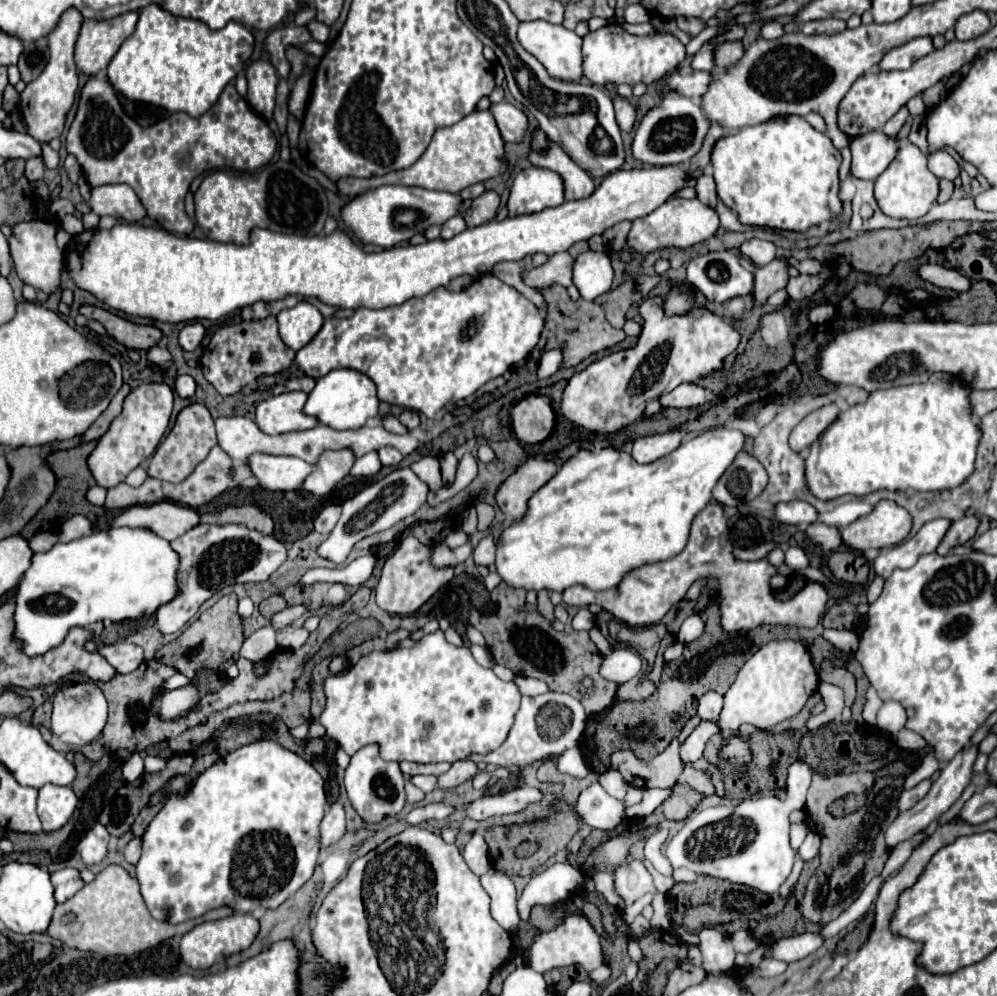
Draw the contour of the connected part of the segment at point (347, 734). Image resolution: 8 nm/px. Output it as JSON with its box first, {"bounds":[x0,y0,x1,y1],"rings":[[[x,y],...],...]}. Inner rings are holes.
{"bounds":[319,630,521,764],"rings":[[[435,630],[427,636],[423,636],[417,644],[413,644],[411,648],[395,648],[395,650],[387,650],[387,652],[369,652],[365,654],[355,666],[351,666],[347,672],[343,674],[333,674],[327,676],[323,682],[323,692],[327,698],[327,706],[319,718],[319,722],[325,726],[327,736],[333,738],[349,756],[355,754],[359,748],[363,748],[365,744],[379,744],[381,746],[381,756],[383,760],[395,760],[395,762],[419,762],[419,764],[429,764],[429,762],[455,762],[461,758],[467,758],[469,754],[487,754],[495,748],[499,748],[499,744],[503,744],[503,740],[507,738],[513,722],[515,722],[515,714],[519,710],[519,702],[521,702],[521,692],[517,688],[515,682],[503,682],[499,680],[493,670],[483,668],[481,664],[475,662],[475,658],[471,656],[471,650],[467,646],[453,646],[445,640],[445,634],[441,630]]]}

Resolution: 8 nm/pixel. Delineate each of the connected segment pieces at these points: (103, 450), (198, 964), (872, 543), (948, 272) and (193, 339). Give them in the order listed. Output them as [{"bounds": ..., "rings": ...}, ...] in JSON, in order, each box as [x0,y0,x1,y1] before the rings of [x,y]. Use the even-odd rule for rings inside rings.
[{"bounds":[87,384,173,488],"rings":[[[145,384],[133,388],[125,400],[119,416],[109,424],[107,432],[97,440],[95,450],[87,458],[87,466],[95,478],[95,482],[103,488],[113,488],[121,484],[127,474],[137,468],[143,460],[147,460],[157,444],[161,442],[173,408],[173,390],[167,384]]]},{"bounds":[179,914,259,970],"rings":[[[233,914],[233,916],[221,918],[221,920],[203,922],[203,924],[195,926],[193,930],[189,930],[187,934],[183,934],[181,944],[179,944],[179,954],[181,954],[183,962],[187,966],[191,966],[193,970],[207,970],[217,960],[223,960],[235,952],[249,948],[251,942],[255,940],[257,932],[259,932],[259,922],[251,914]]]},{"bounds":[843,500,911,550],"rings":[[[881,500],[871,514],[857,518],[843,532],[853,550],[885,548],[903,542],[911,530],[911,514],[891,500]]]},{"bounds":[917,262,971,292],"rings":[[[931,262],[921,264],[917,268],[917,274],[919,274],[919,278],[923,278],[923,280],[927,280],[927,282],[939,286],[939,288],[965,292],[971,286],[971,280],[965,278],[963,274],[959,274],[957,270],[945,268],[945,266],[939,266],[939,264],[931,264]]]},{"bounds":[179,322,205,352],"rings":[[[193,322],[193,324],[187,324],[187,326],[181,330],[181,334],[179,334],[179,344],[181,344],[181,348],[183,348],[185,352],[193,352],[193,350],[201,344],[203,336],[205,336],[205,328],[203,328],[199,322]]]}]

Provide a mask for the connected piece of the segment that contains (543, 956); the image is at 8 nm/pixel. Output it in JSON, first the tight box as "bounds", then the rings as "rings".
{"bounds":[527,914,603,972],"rings":[[[573,914],[567,916],[563,920],[563,924],[559,924],[555,930],[551,932],[541,932],[535,942],[531,944],[531,948],[527,950],[527,962],[533,970],[537,972],[545,972],[551,968],[563,968],[563,966],[581,966],[583,970],[595,970],[603,964],[603,952],[601,952],[601,942],[599,942],[599,934],[591,928],[591,924],[587,922],[587,918],[583,914]]]}

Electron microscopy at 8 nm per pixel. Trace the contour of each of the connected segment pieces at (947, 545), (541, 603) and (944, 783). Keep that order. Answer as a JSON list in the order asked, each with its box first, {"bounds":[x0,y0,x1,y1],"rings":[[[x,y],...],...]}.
[{"bounds":[935,516,979,556],"rings":[[[965,516],[965,518],[961,518],[961,520],[955,520],[955,522],[951,524],[947,536],[943,538],[943,542],[939,544],[939,548],[937,548],[935,552],[941,554],[941,556],[945,556],[951,548],[969,542],[969,540],[975,536],[977,526],[979,526],[979,518],[977,518],[977,516]]]},{"bounds":[537,590,553,620],"rings":[[[539,590],[537,592],[537,610],[547,620],[553,620],[553,604],[549,600],[549,592],[547,590]]]},{"bounds":[885,746,977,848],"rings":[[[967,746],[967,748],[963,748],[963,752],[957,752],[955,758],[941,770],[941,774],[939,774],[939,778],[933,782],[929,794],[927,794],[923,800],[919,800],[911,810],[899,814],[899,816],[895,818],[895,822],[889,826],[887,836],[885,836],[887,846],[893,848],[893,846],[897,846],[899,842],[909,840],[909,838],[915,836],[917,832],[925,830],[925,828],[927,828],[933,820],[937,820],[943,812],[947,812],[949,806],[961,796],[961,792],[965,790],[965,786],[971,782],[971,776],[973,776],[973,762],[975,762],[975,760],[977,760],[977,746]]]}]

